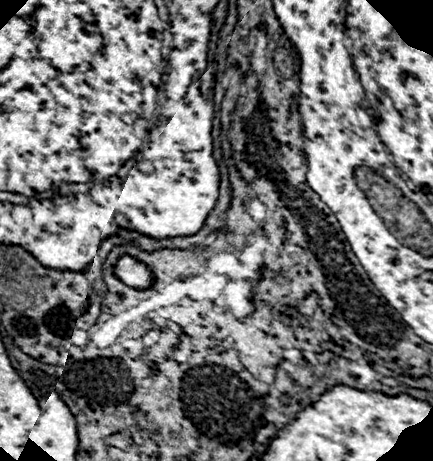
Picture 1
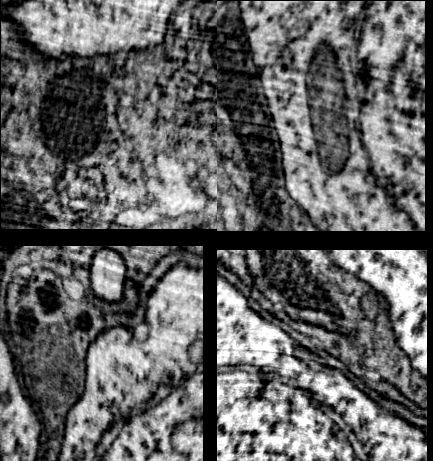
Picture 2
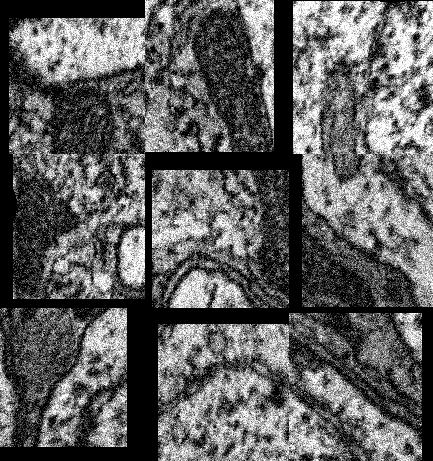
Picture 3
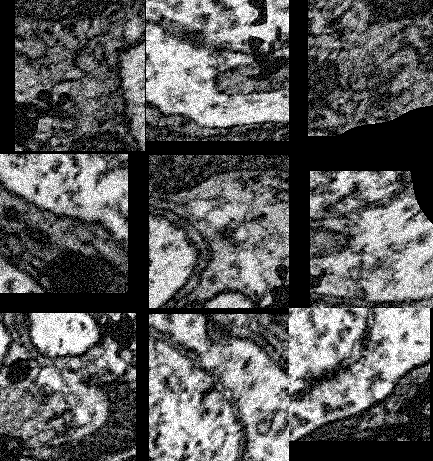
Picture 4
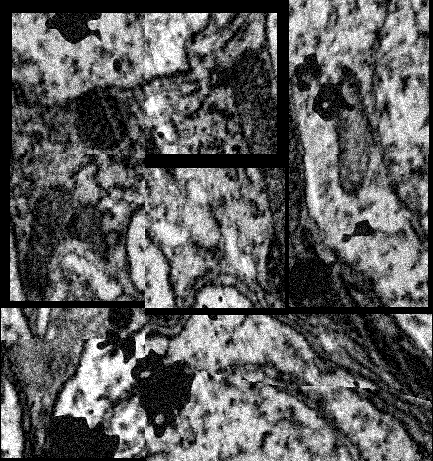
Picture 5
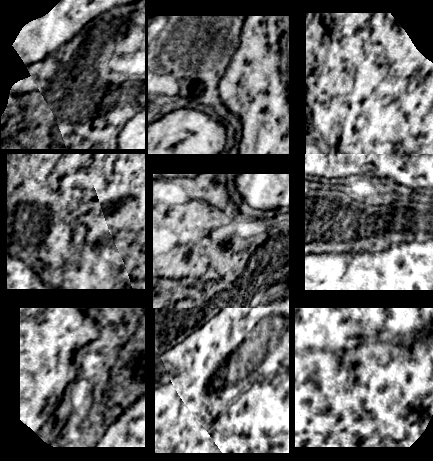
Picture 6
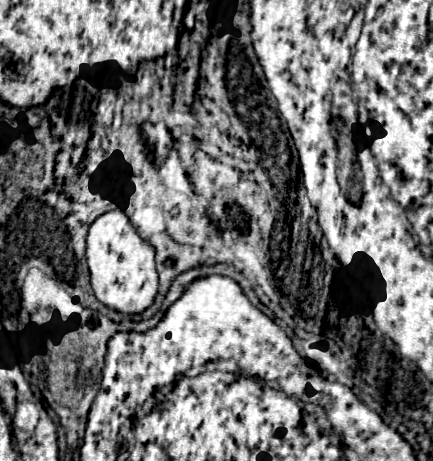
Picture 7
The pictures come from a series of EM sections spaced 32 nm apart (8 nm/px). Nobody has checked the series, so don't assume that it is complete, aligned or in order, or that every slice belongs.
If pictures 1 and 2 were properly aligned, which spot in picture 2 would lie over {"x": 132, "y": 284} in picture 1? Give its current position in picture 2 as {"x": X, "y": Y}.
{"x": 97, "y": 267}

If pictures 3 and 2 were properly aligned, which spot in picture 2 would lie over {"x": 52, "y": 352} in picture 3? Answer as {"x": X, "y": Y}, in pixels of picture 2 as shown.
{"x": 61, "y": 373}

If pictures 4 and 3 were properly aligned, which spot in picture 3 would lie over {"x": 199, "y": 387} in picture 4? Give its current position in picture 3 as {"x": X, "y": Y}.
{"x": 286, "y": 406}

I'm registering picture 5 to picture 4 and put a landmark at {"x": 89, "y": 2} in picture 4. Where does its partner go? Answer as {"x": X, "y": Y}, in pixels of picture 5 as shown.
{"x": 242, "y": 78}

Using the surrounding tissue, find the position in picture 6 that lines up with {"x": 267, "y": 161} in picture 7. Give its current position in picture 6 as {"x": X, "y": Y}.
{"x": 210, "y": 306}

